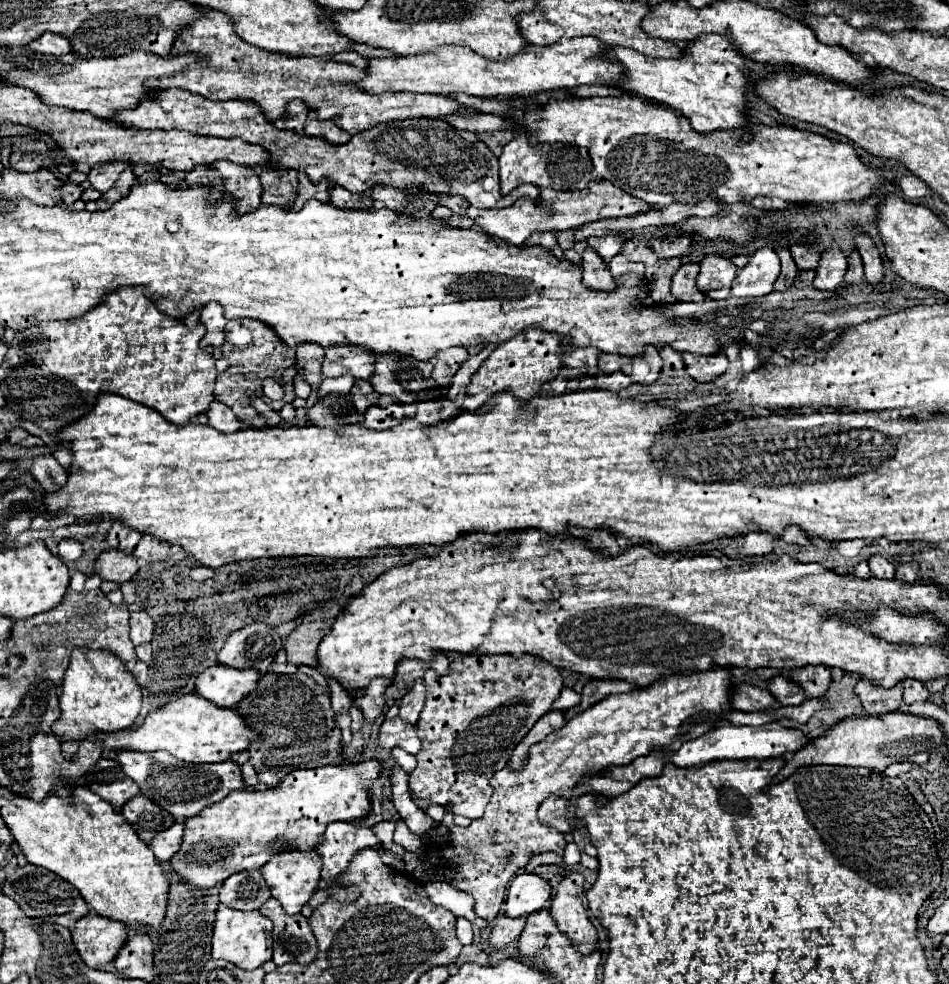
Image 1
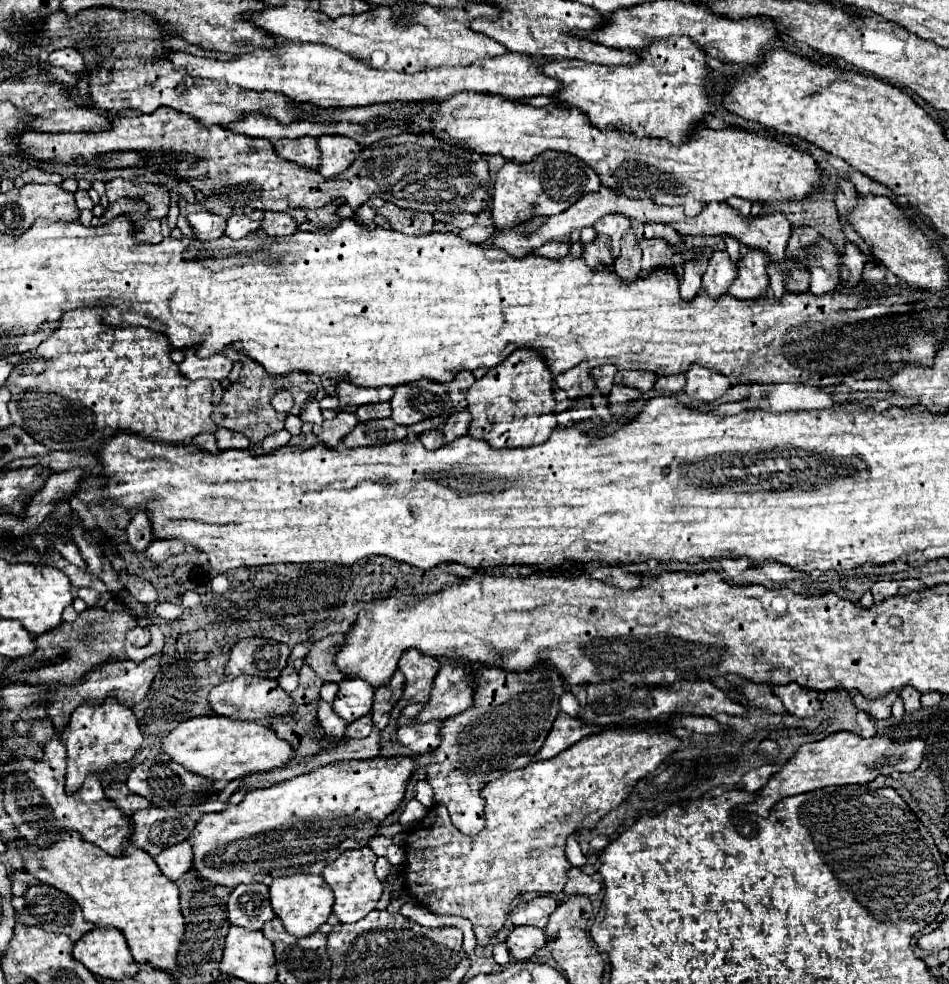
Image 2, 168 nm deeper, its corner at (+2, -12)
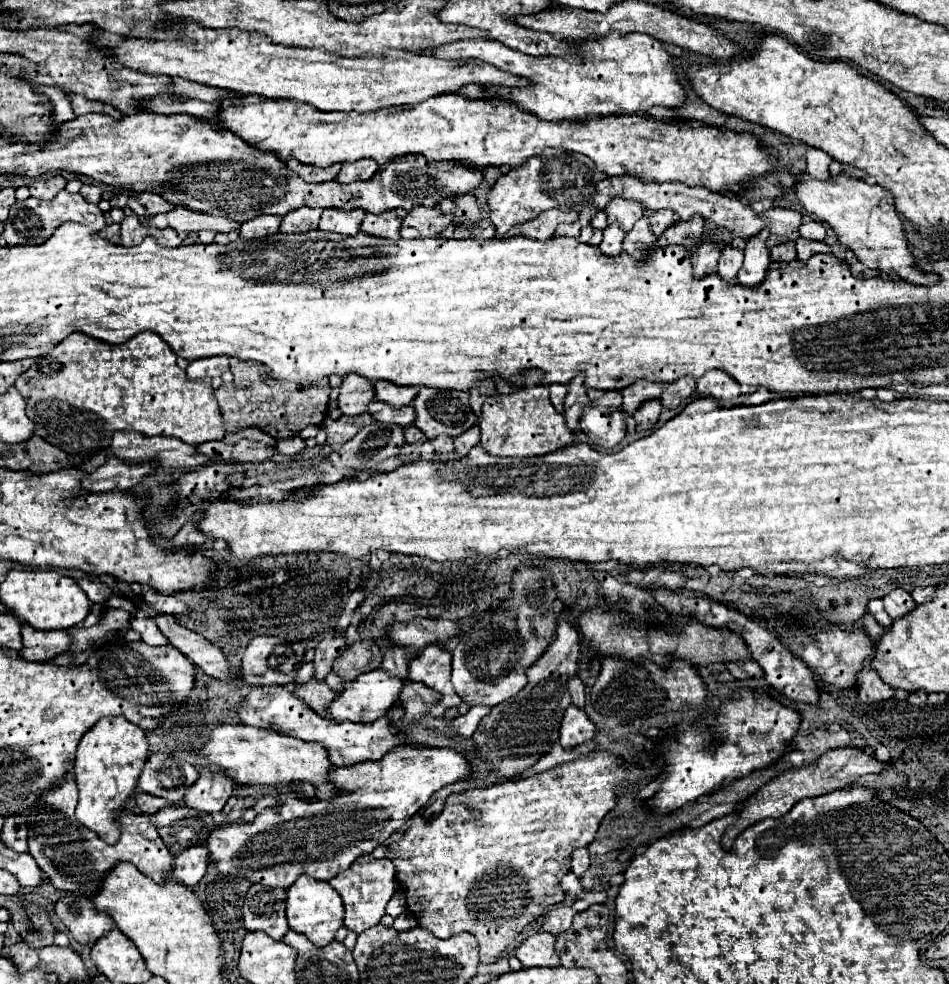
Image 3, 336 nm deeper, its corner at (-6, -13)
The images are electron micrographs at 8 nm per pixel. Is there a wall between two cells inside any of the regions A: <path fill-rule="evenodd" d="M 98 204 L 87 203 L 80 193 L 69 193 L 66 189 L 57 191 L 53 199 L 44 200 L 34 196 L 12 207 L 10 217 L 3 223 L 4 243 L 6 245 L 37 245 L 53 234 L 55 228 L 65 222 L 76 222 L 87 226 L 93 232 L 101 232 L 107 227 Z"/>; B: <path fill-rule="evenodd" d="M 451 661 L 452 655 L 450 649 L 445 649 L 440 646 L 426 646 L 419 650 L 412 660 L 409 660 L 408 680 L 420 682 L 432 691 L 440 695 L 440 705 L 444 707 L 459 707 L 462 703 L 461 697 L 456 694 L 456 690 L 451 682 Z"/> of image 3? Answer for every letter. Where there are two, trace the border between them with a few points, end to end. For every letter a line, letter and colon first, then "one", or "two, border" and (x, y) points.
A: one
B: one

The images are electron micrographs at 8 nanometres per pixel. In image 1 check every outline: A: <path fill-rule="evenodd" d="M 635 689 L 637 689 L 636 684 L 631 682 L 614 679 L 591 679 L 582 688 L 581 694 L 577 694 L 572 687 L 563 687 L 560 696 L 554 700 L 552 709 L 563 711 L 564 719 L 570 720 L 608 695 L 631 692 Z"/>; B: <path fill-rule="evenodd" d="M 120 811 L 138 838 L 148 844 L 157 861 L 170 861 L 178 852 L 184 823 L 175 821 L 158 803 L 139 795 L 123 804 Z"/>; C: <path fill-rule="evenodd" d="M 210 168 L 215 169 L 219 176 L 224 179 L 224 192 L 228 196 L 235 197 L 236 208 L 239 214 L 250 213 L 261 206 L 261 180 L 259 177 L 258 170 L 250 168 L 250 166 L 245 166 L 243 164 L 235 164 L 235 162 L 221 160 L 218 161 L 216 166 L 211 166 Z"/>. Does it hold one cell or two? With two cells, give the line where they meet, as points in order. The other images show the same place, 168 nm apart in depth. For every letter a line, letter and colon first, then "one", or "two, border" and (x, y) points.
A: two, border (581, 694), (576, 705), (568, 707), (563, 711)
B: two, border (174, 820), (166, 829), (156, 833), (146, 842)
C: one

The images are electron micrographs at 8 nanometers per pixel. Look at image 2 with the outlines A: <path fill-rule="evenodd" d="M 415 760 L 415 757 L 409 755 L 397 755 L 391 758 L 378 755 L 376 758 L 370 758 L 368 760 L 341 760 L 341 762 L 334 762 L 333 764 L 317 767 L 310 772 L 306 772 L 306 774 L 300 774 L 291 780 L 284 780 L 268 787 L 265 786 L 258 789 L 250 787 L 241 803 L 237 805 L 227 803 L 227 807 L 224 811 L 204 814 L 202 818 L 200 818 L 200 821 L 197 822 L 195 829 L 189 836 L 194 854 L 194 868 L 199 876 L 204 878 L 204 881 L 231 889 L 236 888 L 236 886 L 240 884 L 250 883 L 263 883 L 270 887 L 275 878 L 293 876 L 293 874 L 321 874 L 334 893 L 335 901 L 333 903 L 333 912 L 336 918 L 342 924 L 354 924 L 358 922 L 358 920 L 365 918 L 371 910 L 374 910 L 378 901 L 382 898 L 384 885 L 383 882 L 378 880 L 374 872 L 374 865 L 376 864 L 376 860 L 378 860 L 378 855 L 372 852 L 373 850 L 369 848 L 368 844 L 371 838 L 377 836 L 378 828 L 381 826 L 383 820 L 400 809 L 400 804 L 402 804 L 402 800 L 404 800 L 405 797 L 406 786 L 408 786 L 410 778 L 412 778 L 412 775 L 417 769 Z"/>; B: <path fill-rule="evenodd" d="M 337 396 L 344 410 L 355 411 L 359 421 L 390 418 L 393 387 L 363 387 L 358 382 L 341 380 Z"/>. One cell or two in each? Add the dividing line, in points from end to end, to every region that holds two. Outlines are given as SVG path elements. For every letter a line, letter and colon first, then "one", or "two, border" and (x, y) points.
A: two, border (367, 846), (346, 849), (329, 863), (321, 873)
B: two, border (389, 402), (365, 403), (359, 405), (354, 410)

